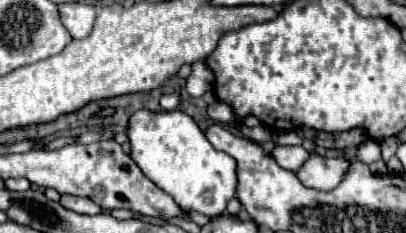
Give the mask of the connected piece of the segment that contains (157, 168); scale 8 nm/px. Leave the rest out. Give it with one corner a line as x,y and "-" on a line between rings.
140,109
128,125
132,159
178,207
198,211
206,217
218,217
226,211
230,199
236,197
238,175
236,159
212,147
200,127
182,111
148,111

